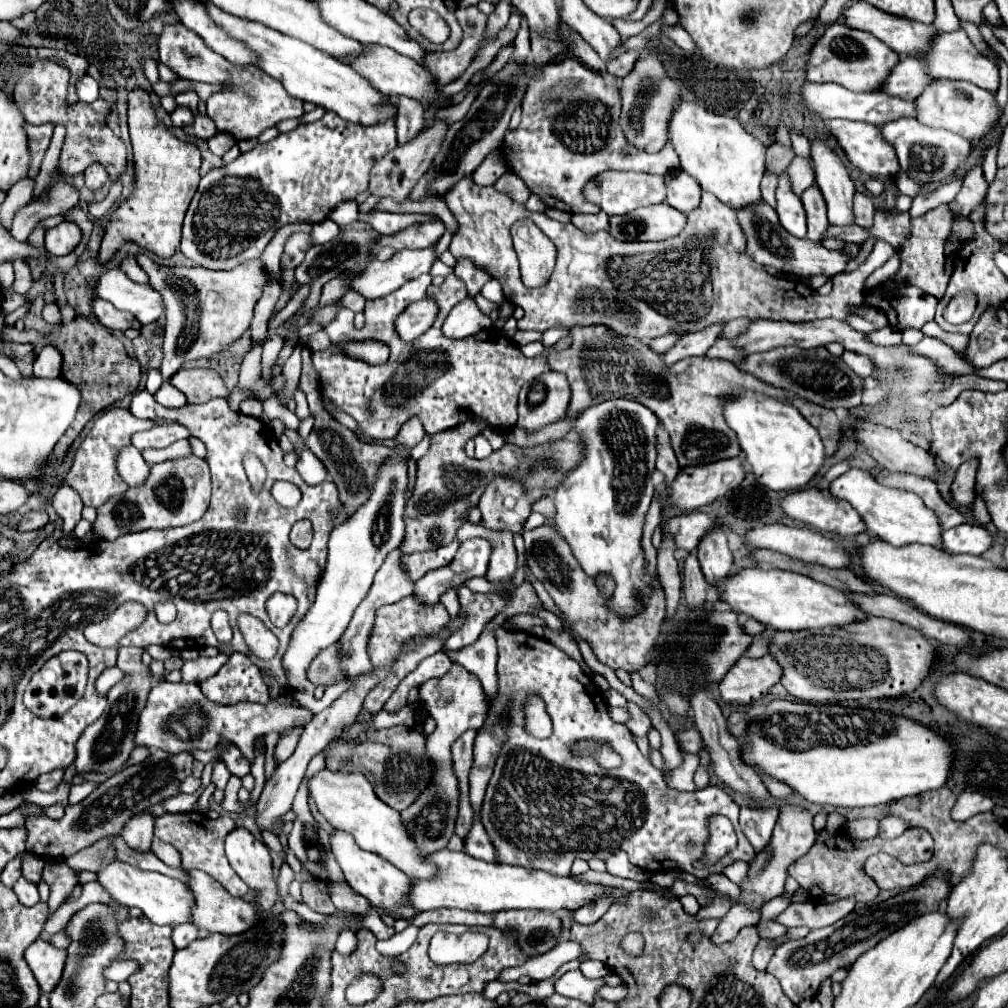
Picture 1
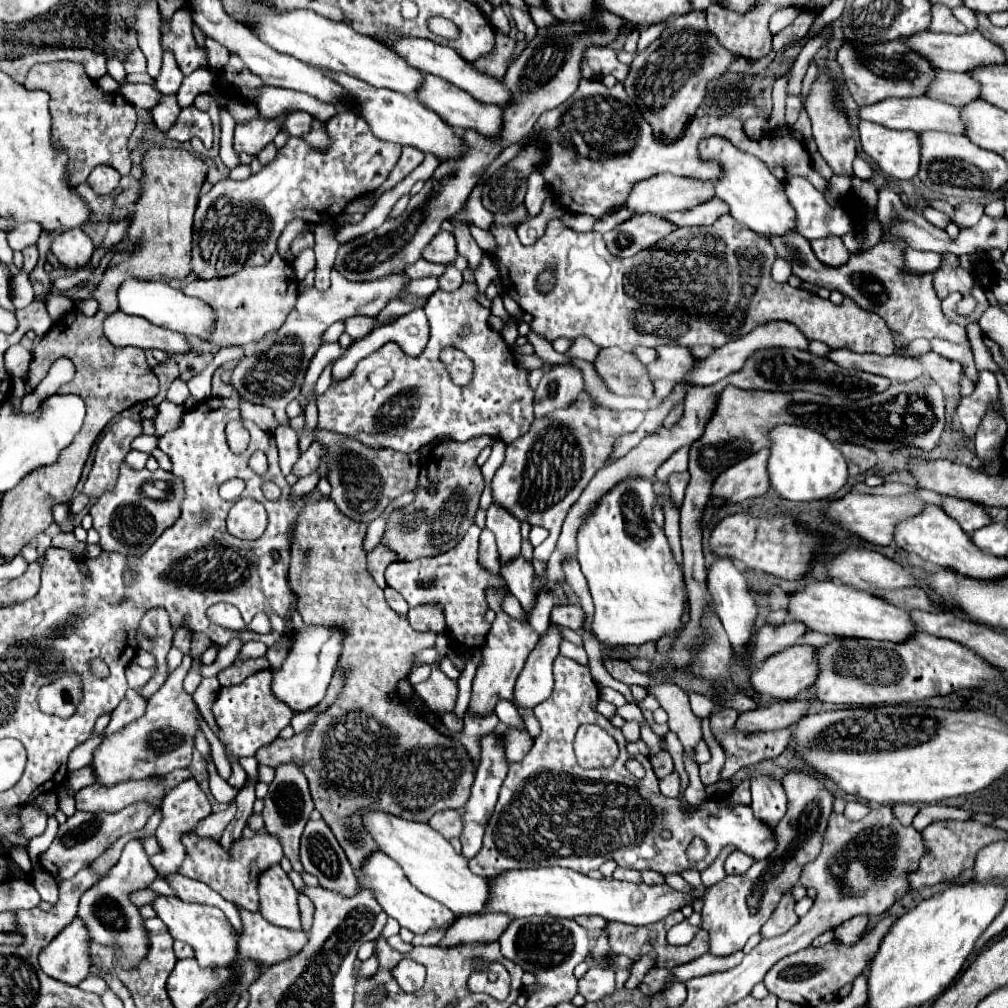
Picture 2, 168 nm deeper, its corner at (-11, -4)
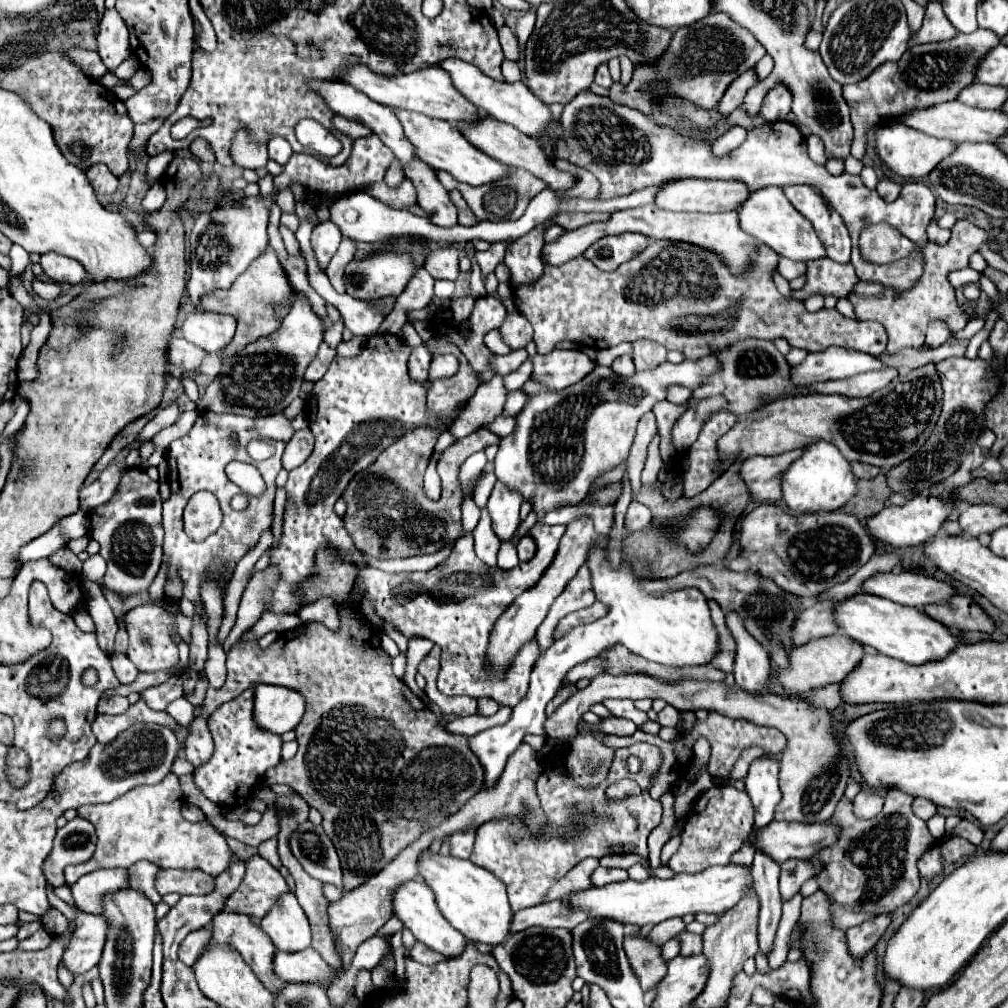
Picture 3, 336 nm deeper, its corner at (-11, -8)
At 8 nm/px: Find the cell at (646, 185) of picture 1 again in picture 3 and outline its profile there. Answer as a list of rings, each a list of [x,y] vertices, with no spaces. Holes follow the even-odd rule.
[[[682,179],[662,189],[656,197],[656,205],[668,211],[722,213],[738,209],[750,193],[748,185],[736,179]]]

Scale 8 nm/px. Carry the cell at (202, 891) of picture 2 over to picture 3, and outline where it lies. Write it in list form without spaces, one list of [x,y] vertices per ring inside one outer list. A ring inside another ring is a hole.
[[[220,911],[220,913],[214,917],[212,925],[214,925],[214,939],[216,939],[220,945],[228,943],[234,951],[238,951],[240,957],[250,965],[250,969],[254,971],[254,975],[256,975],[256,977],[264,983],[264,987],[276,997],[276,995],[284,989],[286,983],[284,983],[282,979],[278,979],[276,973],[274,973],[272,963],[274,963],[276,947],[272,945],[270,937],[268,937],[268,935],[266,935],[266,933],[264,933],[248,915],[238,915],[238,913]]]

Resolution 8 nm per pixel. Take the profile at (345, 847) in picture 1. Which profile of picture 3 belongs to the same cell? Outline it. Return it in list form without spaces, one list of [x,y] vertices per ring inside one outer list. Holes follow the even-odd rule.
[[[414,879],[414,881],[408,881],[404,883],[398,891],[396,891],[396,897],[394,897],[394,913],[396,917],[404,923],[404,927],[408,927],[412,931],[412,935],[428,945],[432,951],[448,957],[448,959],[454,959],[454,957],[460,957],[464,953],[464,947],[466,947],[466,939],[460,935],[458,929],[454,929],[446,917],[440,913],[438,905],[436,905],[436,899],[434,899],[434,891],[422,883],[420,879]]]

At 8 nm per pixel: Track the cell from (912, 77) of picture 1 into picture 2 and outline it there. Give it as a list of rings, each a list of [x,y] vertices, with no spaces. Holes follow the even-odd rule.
[[[936,71],[932,75],[932,83],[926,95],[950,105],[966,105],[968,101],[974,101],[980,97],[980,87],[970,77],[970,73]]]

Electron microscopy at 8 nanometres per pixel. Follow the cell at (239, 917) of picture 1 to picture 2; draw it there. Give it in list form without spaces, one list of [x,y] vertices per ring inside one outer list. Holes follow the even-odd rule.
[[[238,907],[238,911],[242,919],[242,931],[238,933],[236,945],[242,957],[254,959],[256,963],[274,965],[276,961],[284,961],[284,957],[290,957],[304,947],[304,931],[272,925],[258,911],[252,913],[244,907]]]

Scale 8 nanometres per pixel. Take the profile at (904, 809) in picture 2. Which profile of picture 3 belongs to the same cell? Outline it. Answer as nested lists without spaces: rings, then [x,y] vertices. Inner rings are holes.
[[[922,797],[922,799],[916,799],[914,805],[912,805],[912,809],[914,809],[914,813],[916,813],[920,819],[924,819],[924,821],[928,821],[928,819],[936,813],[936,805],[930,803],[930,801],[926,801],[924,797]]]

